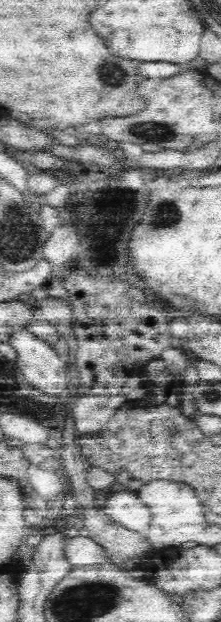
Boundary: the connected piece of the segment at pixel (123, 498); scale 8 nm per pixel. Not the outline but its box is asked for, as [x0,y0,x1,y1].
[104,490,152,533]

